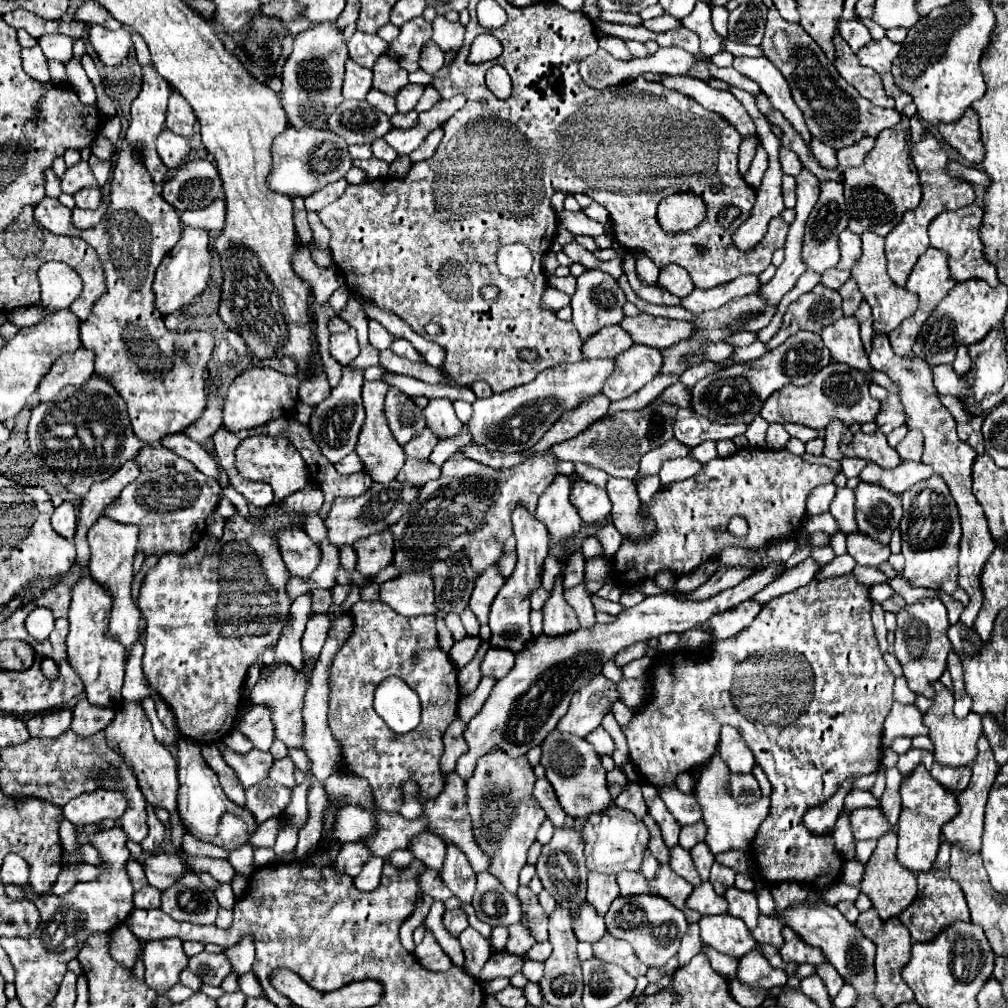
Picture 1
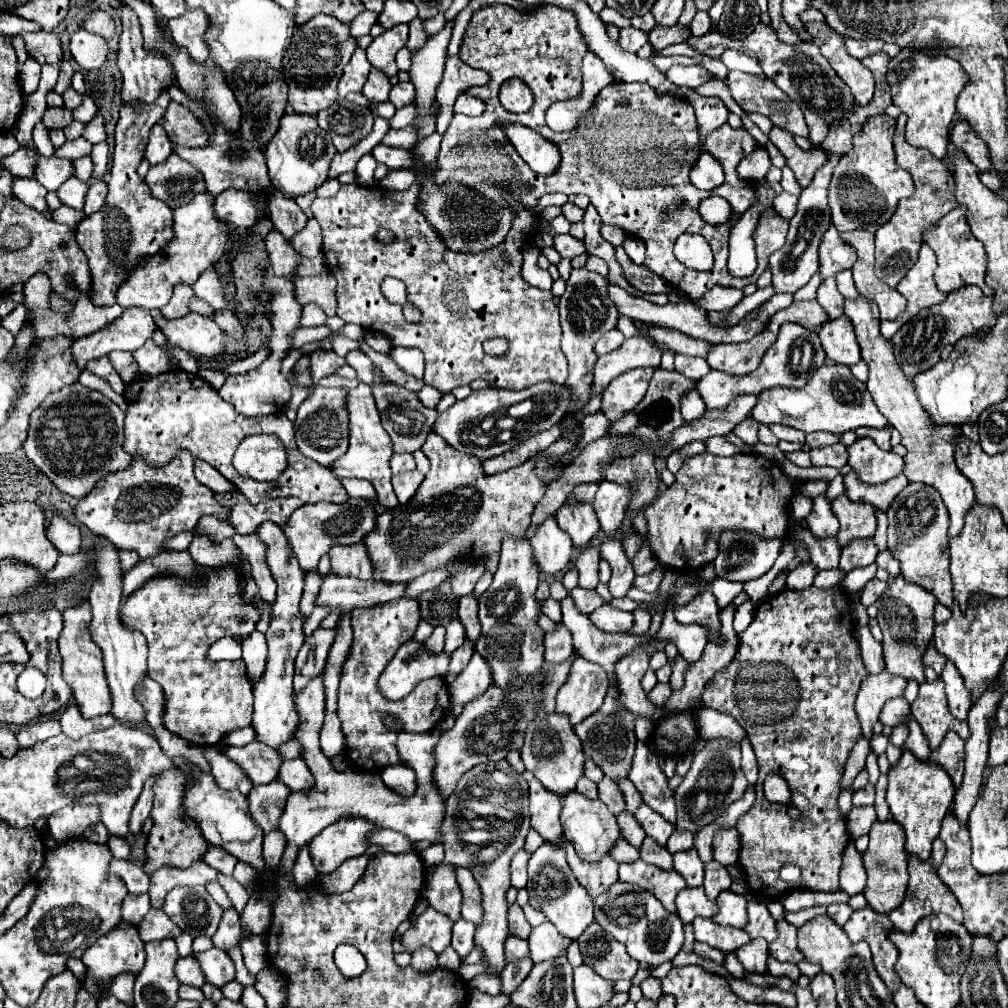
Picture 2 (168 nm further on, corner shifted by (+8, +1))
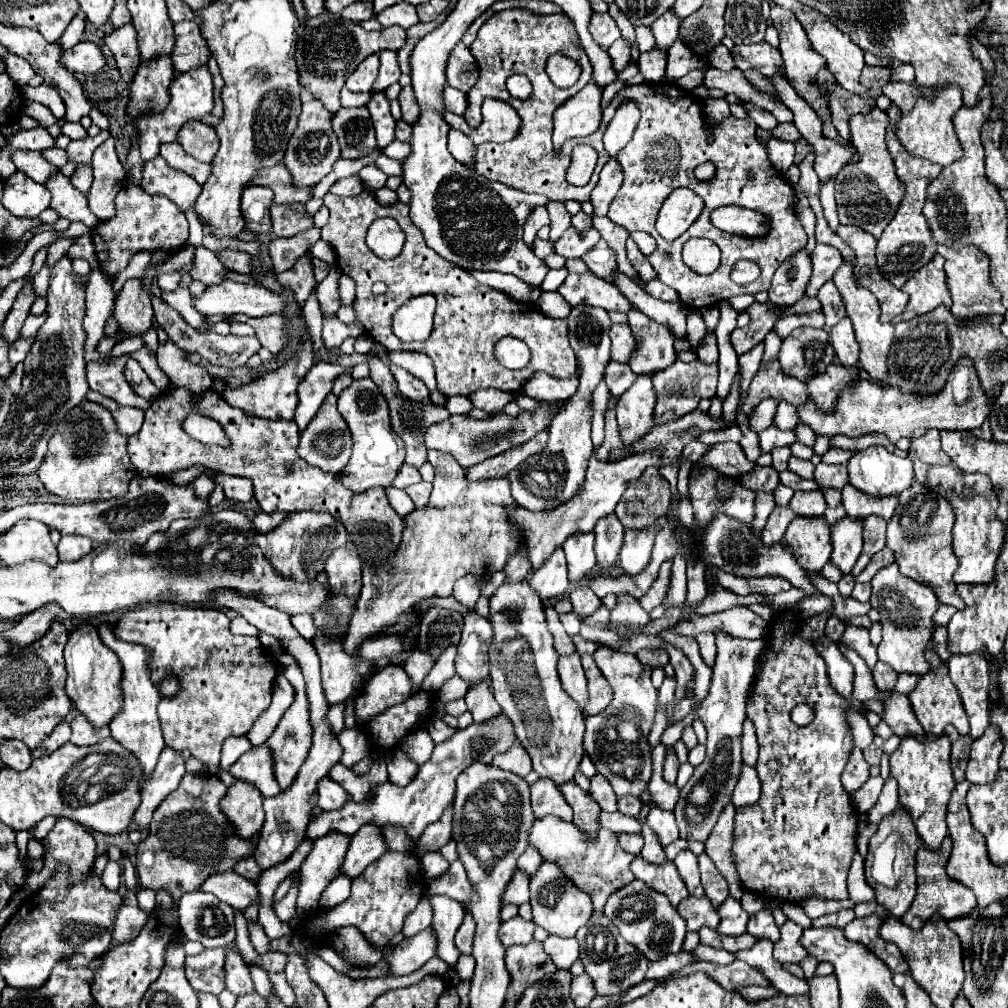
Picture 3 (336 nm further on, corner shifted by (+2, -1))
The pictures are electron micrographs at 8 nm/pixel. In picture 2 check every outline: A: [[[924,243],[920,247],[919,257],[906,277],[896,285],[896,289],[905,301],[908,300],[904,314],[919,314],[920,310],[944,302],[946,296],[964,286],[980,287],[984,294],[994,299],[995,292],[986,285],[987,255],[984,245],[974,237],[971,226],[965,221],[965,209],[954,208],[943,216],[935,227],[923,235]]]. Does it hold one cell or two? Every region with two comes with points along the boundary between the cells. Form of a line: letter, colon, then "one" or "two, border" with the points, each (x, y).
A: two, border (924, 243), (936, 256), (936, 266), (933, 273), (934, 283), (946, 295)

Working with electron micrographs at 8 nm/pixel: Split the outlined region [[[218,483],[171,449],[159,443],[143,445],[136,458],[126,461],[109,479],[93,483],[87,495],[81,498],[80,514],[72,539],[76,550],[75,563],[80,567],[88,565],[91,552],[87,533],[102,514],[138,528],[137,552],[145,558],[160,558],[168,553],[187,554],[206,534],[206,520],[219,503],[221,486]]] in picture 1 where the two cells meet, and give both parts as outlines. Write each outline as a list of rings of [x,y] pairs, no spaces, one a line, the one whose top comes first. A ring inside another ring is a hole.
[[[159,443],[143,445],[136,459],[140,475],[122,489],[103,515],[138,528],[137,552],[145,558],[160,558],[168,553],[187,554],[206,534],[206,520],[219,503],[219,482]]]
[[[137,459],[126,461],[116,473],[109,479],[105,479],[90,486],[84,498],[81,498],[77,527],[72,543],[76,550],[75,563],[80,567],[86,567],[91,557],[90,546],[87,541],[87,533],[96,520],[102,516],[104,509],[119,497],[122,489],[137,479],[140,475],[140,467]]]

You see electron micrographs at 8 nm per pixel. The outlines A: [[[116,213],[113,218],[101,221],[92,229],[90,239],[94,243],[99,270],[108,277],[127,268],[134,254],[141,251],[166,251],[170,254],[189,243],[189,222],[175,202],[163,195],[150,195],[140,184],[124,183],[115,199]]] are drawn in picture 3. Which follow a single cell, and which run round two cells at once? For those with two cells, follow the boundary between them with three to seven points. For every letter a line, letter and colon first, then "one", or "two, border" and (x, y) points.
A: one

